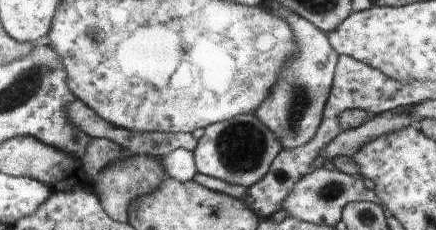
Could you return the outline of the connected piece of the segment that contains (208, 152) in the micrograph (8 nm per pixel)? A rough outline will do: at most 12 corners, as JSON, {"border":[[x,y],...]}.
{"border":[[252,112],[208,125],[200,174],[250,188],[281,139]]}

